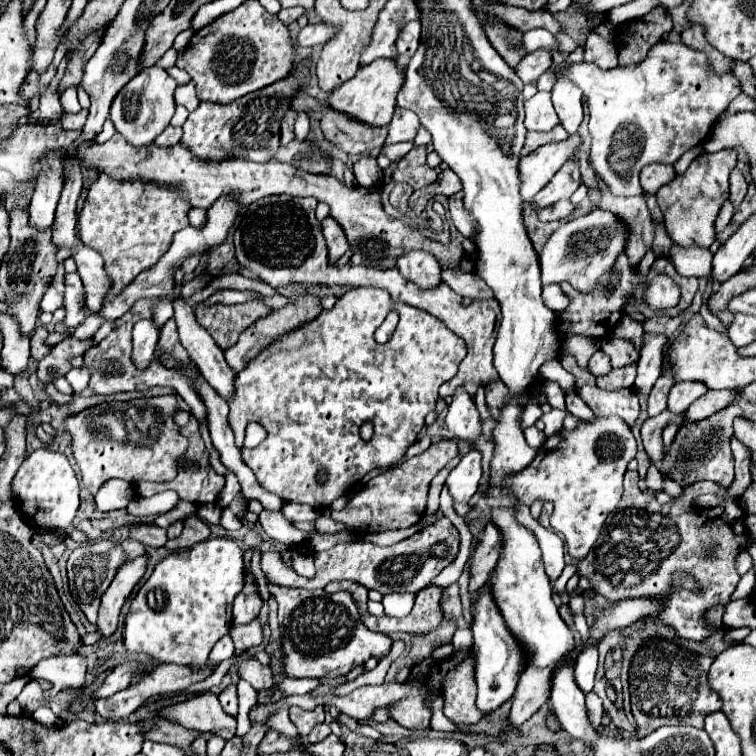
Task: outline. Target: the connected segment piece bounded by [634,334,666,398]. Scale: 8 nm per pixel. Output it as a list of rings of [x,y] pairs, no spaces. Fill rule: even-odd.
[[[644,334],[644,348],[642,348],[640,360],[638,360],[638,376],[634,382],[634,390],[638,390],[646,398],[648,398],[648,392],[652,390],[656,378],[660,376],[664,342],[666,342],[666,336]]]

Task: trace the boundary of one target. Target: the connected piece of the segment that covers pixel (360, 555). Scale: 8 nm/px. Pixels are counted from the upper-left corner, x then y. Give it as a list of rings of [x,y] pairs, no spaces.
[[[442,518],[438,524],[432,524],[410,538],[404,538],[392,546],[376,546],[370,542],[346,542],[338,544],[326,552],[314,554],[316,574],[314,578],[306,580],[298,576],[294,568],[290,568],[278,552],[266,550],[262,552],[262,570],[274,582],[282,586],[296,586],[296,588],[324,588],[330,580],[354,580],[364,584],[368,590],[378,590],[382,594],[390,592],[420,592],[422,588],[430,586],[434,578],[456,558],[460,548],[460,538],[456,526],[448,524]]]

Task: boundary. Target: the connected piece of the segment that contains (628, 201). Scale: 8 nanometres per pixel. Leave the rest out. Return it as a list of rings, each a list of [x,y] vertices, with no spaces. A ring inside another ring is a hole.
[[[598,182],[598,186],[602,192],[600,208],[608,208],[610,212],[622,216],[622,220],[628,222],[628,226],[632,228],[626,246],[626,256],[630,258],[634,268],[638,268],[640,260],[644,258],[646,250],[652,248],[654,240],[654,222],[650,218],[646,202],[644,198],[612,198],[604,182]]]

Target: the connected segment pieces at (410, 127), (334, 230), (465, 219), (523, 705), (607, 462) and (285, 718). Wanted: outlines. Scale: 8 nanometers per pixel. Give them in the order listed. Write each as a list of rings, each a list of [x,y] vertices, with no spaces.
[[[396,108],[392,122],[388,124],[388,138],[386,144],[392,142],[406,142],[406,140],[414,140],[416,132],[420,128],[420,120],[414,112],[404,110],[404,108]]]
[[[330,216],[322,220],[322,234],[324,234],[326,246],[328,246],[328,260],[330,260],[330,264],[336,264],[338,258],[342,258],[344,252],[348,250],[346,236],[344,236],[342,228],[338,226],[338,222],[332,220]]]
[[[450,198],[450,218],[454,222],[454,226],[464,232],[464,236],[468,238],[474,238],[474,224],[470,220],[470,216],[464,212],[462,208],[462,200],[456,200],[456,198]]]
[[[528,666],[514,692],[514,702],[510,708],[510,722],[512,726],[524,724],[550,696],[550,670]]]
[[[594,418],[592,422],[580,422],[574,432],[560,432],[544,442],[534,462],[522,472],[514,472],[506,476],[506,488],[516,494],[524,504],[532,504],[532,500],[550,500],[554,510],[550,517],[552,528],[566,540],[568,556],[574,560],[582,560],[586,552],[594,546],[600,536],[600,530],[610,512],[618,506],[622,498],[622,476],[626,472],[628,462],[636,456],[636,438],[630,432],[630,426],[622,418]]]
[[[288,709],[278,710],[270,720],[270,728],[276,730],[276,732],[282,732],[284,736],[290,736],[290,738],[300,738],[298,736],[298,730],[294,728],[293,723],[290,721]]]

